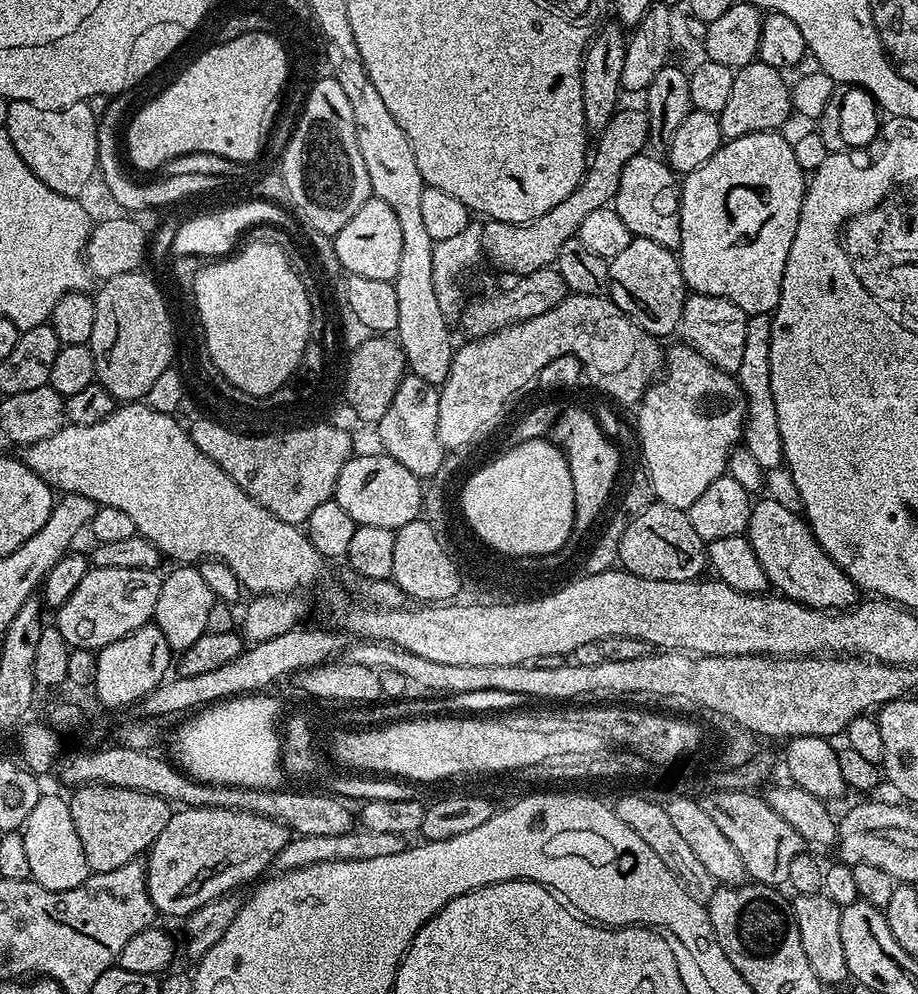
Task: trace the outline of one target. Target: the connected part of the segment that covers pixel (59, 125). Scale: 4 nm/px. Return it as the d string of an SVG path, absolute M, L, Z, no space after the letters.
M13 100L2 126L8 131L10 142L14 142L14 150L18 150L22 162L26 162L26 166L30 166L30 170L50 186L50 190L58 190L58 194L63 196L77 197L85 181L98 171L97 125L98 120L90 114L85 103L66 106L59 112Z

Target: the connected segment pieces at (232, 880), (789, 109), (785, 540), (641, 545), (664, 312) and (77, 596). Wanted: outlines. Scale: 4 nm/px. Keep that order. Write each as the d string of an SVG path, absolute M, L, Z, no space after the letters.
M181 807L173 811L170 822L162 829L162 834L152 843L146 853L148 869L148 893L157 913L187 918L202 906L214 902L219 896L235 893L235 888L257 881L262 872L273 867L276 856L288 844L290 829L281 820L271 820L269 816L259 816L254 812L244 812L241 808L189 808Z
M757 58L751 64L735 69L735 74L730 98L718 114L721 137L730 141L746 134L783 129L788 115L793 115L794 112L790 84L789 81L784 81L785 73L774 66L766 66Z
M757 499L752 505L746 535L758 562L762 562L762 570L766 570L769 585L779 595L808 608L825 610L847 610L857 603L856 584L822 550L803 515L785 510L773 500Z
M659 502L649 503L619 533L618 564L625 572L651 580L695 580L706 568L706 542L690 526L687 511Z
M635 237L630 246L626 246L626 250L620 251L613 260L608 261L607 295L649 336L661 338L660 336L668 336L671 332L675 333L680 327L686 299L686 285L677 253L666 246L658 246L658 242L650 242L650 238Z
M89 567L86 578L66 598L61 608L55 609L54 627L66 638L68 647L99 650L126 638L134 630L155 617L162 576L156 570L122 570L121 568Z

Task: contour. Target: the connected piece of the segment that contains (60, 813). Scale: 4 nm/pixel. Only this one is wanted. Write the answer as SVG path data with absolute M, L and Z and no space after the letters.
M40 795L22 831L26 838L31 880L38 882L38 886L55 892L74 890L74 886L90 875L86 854L82 854L82 841L78 838L78 830L74 830L74 818L70 818L70 806L65 797Z

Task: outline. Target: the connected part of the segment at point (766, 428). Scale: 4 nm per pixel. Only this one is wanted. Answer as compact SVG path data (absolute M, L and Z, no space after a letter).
M767 312L749 315L746 326L746 346L742 349L742 366L734 374L740 382L746 411L744 414L743 447L754 454L761 470L781 467L784 459L782 438L778 430L778 414L774 410L774 394L770 390L770 334L772 318Z

